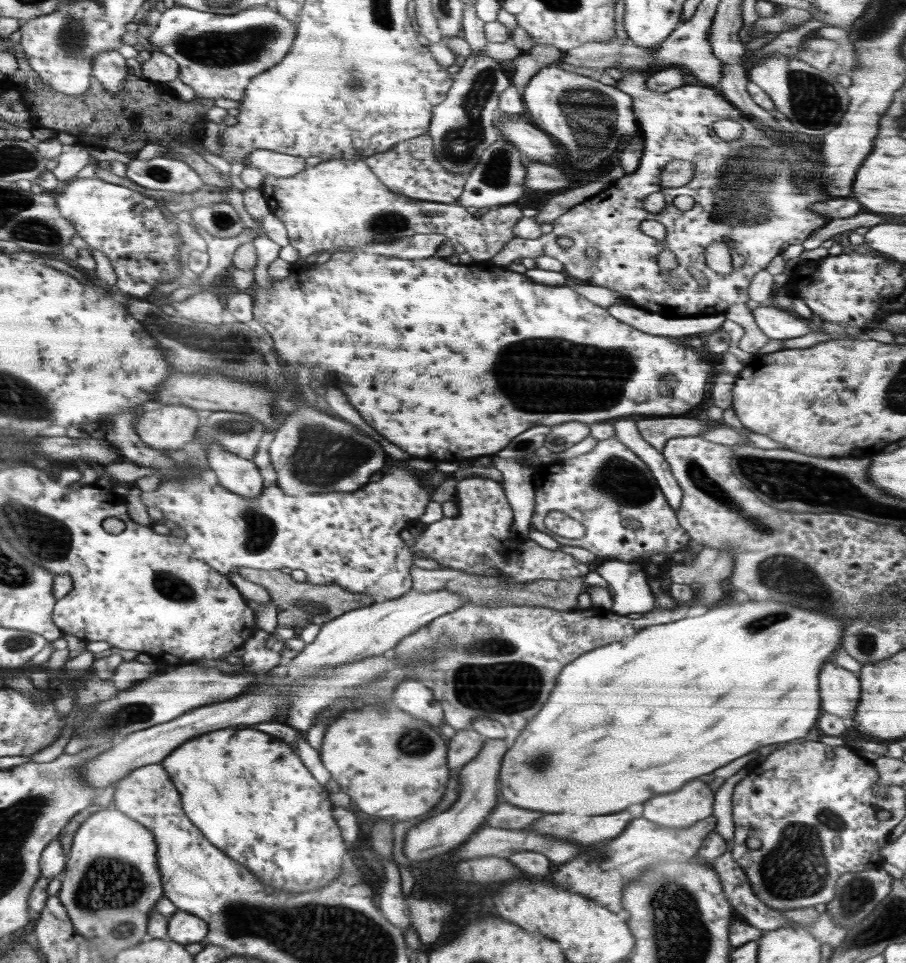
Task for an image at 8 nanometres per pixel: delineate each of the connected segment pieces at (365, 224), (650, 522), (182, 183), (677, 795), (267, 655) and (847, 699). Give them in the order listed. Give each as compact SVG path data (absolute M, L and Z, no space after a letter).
M362 159L356 161L330 160L322 161L317 166L312 166L302 170L296 176L290 178L276 178L276 176L265 175L264 182L259 187L262 196L266 199L270 213L278 217L287 230L287 235L299 259L294 264L295 267L305 266L306 257L315 252L336 252L340 248L358 248L375 242L394 242L404 236L414 236L415 234L446 234L448 238L454 238L460 242L468 254L472 254L474 262L491 260L496 256L508 240L514 238L513 226L522 219L522 209L517 205L509 203L498 205L494 208L483 210L477 215L471 215L459 204L434 203L424 200L408 199L407 196L398 195L392 192L387 186L380 182L372 170Z
M615 436L598 441L597 446L585 454L556 462L552 466L538 468L538 472L539 479L534 476L533 484L535 507L531 518L532 528L552 535L552 532L547 530L544 519L553 510L565 512L570 518L581 522L585 528L582 538L568 539L555 536L560 545L577 546L589 550L596 556L620 560L634 560L656 554L670 557L682 547L688 548L692 545L690 535L680 526L676 511L668 504L648 465Z
M159 157L143 162L134 159L127 166L126 178L144 188L190 194L203 185L200 176L182 160Z
M692 780L672 794L650 798L642 816L663 827L689 827L713 814L714 794L708 784Z
M258 631L243 645L241 654L243 657L242 665L254 672L268 672L274 667L278 667L281 652L280 647L268 650L265 646L267 635Z
M828 661L818 673L822 713L852 718L862 694L859 675Z

